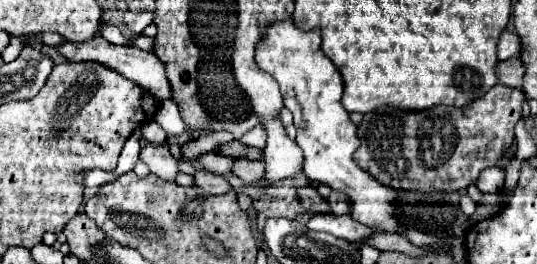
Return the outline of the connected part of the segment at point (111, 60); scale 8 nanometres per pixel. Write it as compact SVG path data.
M95 35L95 39L89 39L87 43L71 43L71 41L67 41L57 49L69 61L97 61L97 63L103 63L103 65L115 69L117 73L121 73L123 77L135 81L143 89L147 89L153 97L163 99L163 101L171 99L171 85L167 83L167 67L163 67L163 63L159 59L155 59L155 53L141 51L141 49L135 49L135 47L129 47L129 45L127 47L125 45L113 45L101 35Z

